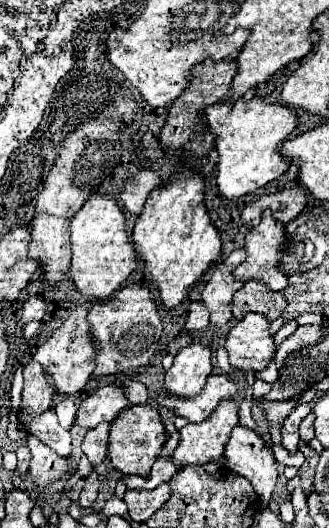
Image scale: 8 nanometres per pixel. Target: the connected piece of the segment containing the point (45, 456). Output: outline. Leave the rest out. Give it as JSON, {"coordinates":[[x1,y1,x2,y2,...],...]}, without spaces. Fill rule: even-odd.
{"coordinates":[[28,435,26,443,32,453,28,477,34,485,52,485,58,479,62,479,64,475,76,473,76,469,72,469,70,457,58,455,56,451,52,451,50,447,46,447,38,439,34,439,34,435]]}

